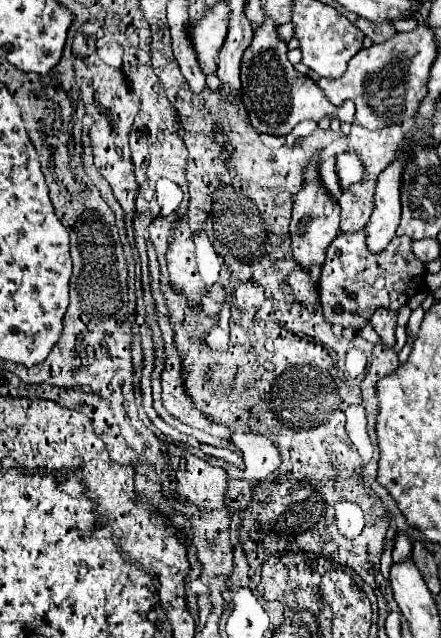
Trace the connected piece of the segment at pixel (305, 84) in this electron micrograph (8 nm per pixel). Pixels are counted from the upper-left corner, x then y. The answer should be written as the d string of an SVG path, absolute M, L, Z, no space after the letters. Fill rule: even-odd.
M265 17L263 25L255 31L251 45L245 49L241 63L241 99L249 113L251 125L259 133L277 137L289 135L303 119L321 121L323 117L337 117L339 121L353 123L355 113L355 105L351 101L345 101L341 107L333 107L329 99L325 99L317 83L313 83L307 75L295 71L295 67L287 59L287 43L281 41L277 23L271 17Z

